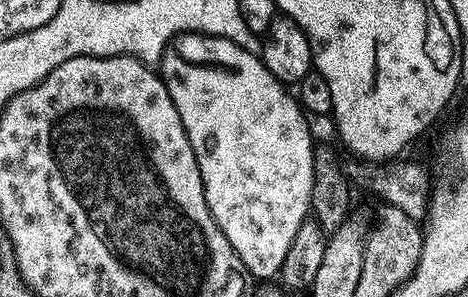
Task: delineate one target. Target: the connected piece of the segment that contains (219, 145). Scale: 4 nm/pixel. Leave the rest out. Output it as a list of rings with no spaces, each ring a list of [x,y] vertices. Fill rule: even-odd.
[[[191,31],[187,33],[179,33],[174,37],[172,41],[167,45],[166,49],[162,52],[162,59],[160,62],[160,76],[162,82],[166,84],[166,90],[168,95],[172,97],[172,103],[176,103],[176,111],[180,111],[180,123],[184,123],[184,131],[188,135],[188,143],[192,147],[192,151],[196,155],[196,163],[200,169],[200,179],[202,180],[202,186],[204,187],[204,195],[206,196],[206,202],[210,208],[210,214],[213,215],[214,221],[218,224],[218,229],[223,233],[228,239],[228,243],[232,243],[232,247],[236,251],[236,255],[242,261],[242,268],[251,278],[254,277],[270,277],[281,270],[282,264],[285,261],[285,255],[288,253],[292,241],[297,237],[297,233],[301,229],[301,223],[308,217],[311,212],[310,207],[310,196],[312,195],[312,183],[313,183],[313,151],[315,144],[310,141],[310,125],[306,120],[308,120],[307,114],[304,112],[301,105],[298,104],[298,98],[293,92],[286,93],[287,86],[274,78],[272,71],[268,71],[268,67],[264,62],[262,62],[261,56],[258,53],[249,53],[244,47],[240,47],[236,43],[232,43],[226,37],[211,37],[208,33],[193,33]]]

